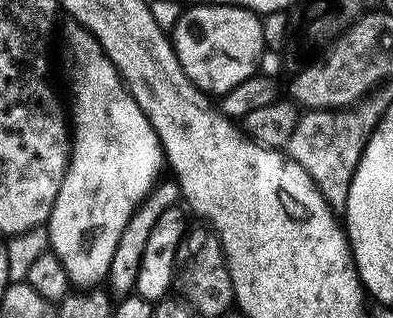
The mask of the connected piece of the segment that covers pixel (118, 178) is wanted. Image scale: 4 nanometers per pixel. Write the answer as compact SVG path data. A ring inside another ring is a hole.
M72 24L70 28L67 33L67 61L71 64L71 89L75 92L71 160L45 228L50 237L50 252L65 263L72 286L85 287L98 284L98 280L106 276L109 263L113 263L113 251L117 251L117 239L121 239L125 223L160 176L159 168L164 168L165 158L159 136L119 78L113 63L103 54L97 39L81 25Z

